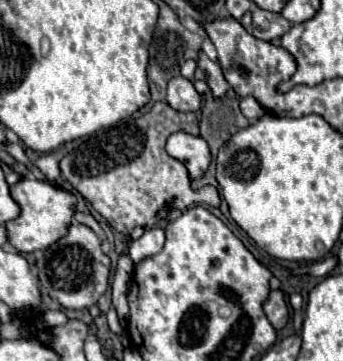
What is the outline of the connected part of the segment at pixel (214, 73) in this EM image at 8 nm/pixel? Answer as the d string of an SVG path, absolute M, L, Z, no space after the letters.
M199 53L199 67L205 71L205 81L213 91L213 97L219 99L229 91L229 83L223 77L219 63L213 63L205 53Z

